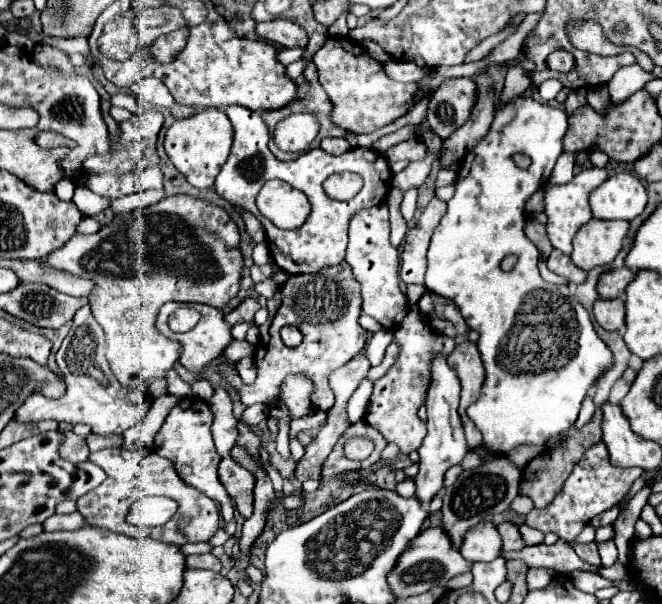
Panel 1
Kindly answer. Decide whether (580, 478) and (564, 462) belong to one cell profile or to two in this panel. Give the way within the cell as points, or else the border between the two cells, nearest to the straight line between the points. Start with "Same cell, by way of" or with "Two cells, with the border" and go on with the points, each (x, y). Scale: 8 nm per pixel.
Two cells, with the border (534, 508), (544, 509), (547, 505), (550, 505), (553, 499), (563, 490), (569, 475), (571, 475), (575, 465), (588, 451), (588, 448), (602, 442)

